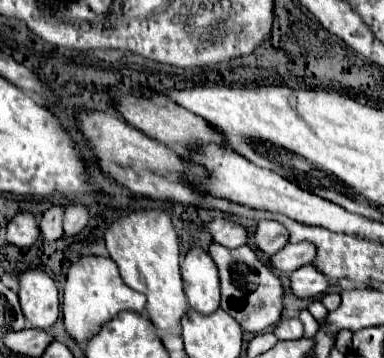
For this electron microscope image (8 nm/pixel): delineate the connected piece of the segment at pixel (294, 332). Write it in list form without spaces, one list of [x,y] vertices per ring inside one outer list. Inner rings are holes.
[[[287,318],[287,320],[281,320],[273,328],[273,332],[279,340],[297,340],[303,336],[303,324],[299,318]]]

